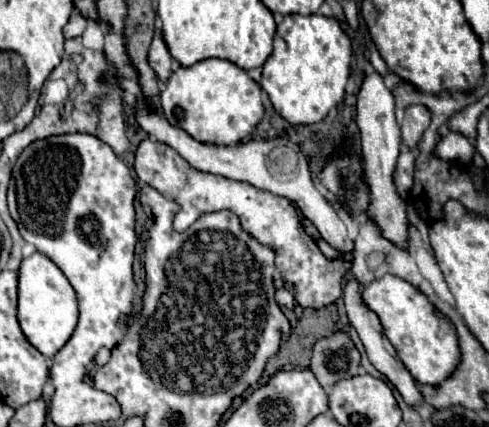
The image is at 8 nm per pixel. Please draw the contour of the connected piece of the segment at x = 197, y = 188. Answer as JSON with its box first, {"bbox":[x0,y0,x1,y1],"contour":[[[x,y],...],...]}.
{"bbox":[135,138,351,308],"contour":[[[147,138],[139,144],[135,154],[135,172],[141,182],[159,190],[165,198],[181,204],[181,214],[175,214],[173,222],[177,232],[185,232],[187,226],[191,226],[205,212],[217,212],[225,208],[231,210],[251,236],[275,250],[275,266],[283,274],[285,282],[293,286],[293,296],[301,308],[323,308],[341,298],[341,282],[351,262],[341,258],[325,258],[315,240],[305,234],[301,218],[287,198],[259,190],[247,182],[235,182],[223,176],[201,172],[193,168],[177,150],[153,138]]]}

